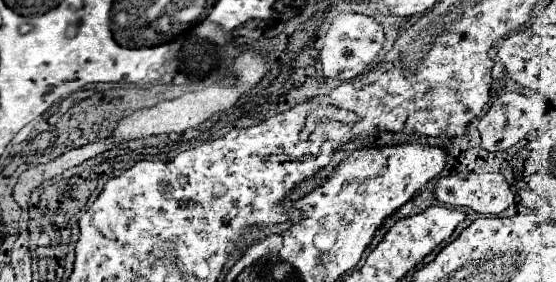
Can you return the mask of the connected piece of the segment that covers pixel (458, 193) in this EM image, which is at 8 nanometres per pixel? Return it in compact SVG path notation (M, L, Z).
M462 173L464 175L450 175L450 177L442 177L436 183L434 195L438 201L448 203L448 205L464 205L470 207L478 213L488 213L488 215L498 215L502 213L510 203L514 203L514 193L510 191L510 185L504 181L504 177L500 173Z

